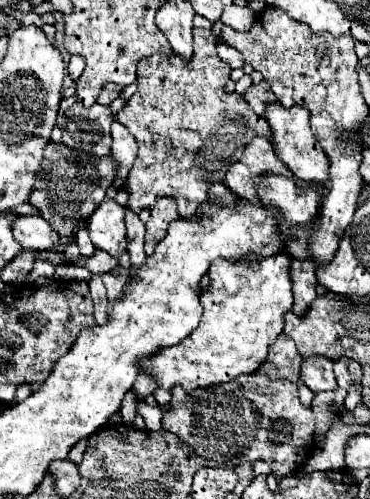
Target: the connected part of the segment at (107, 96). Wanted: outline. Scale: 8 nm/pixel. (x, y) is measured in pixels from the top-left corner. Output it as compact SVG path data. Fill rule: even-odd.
M108 83L104 89L102 89L102 93L100 93L100 97L98 97L98 103L102 103L102 105L110 105L114 99L118 99L120 97L120 93L124 91L124 87L122 85L114 85L114 83Z

